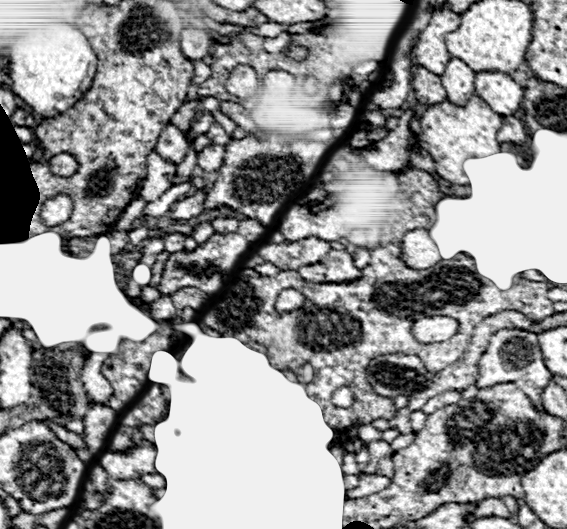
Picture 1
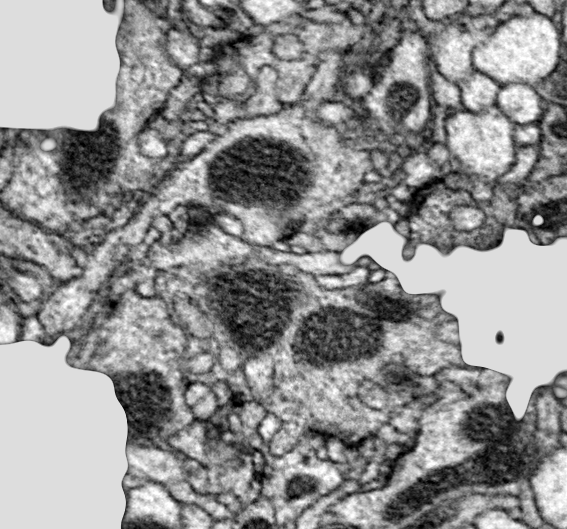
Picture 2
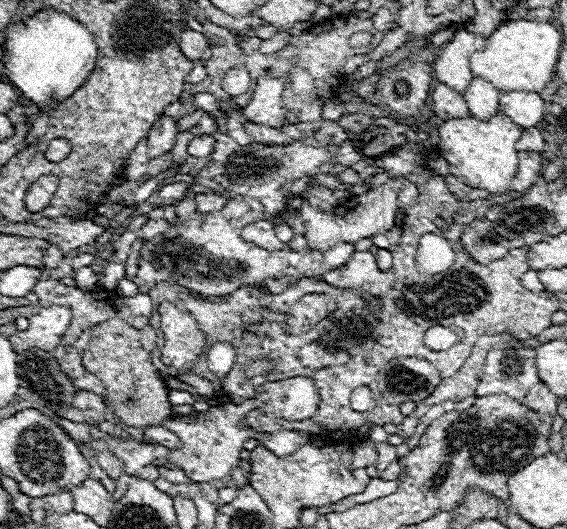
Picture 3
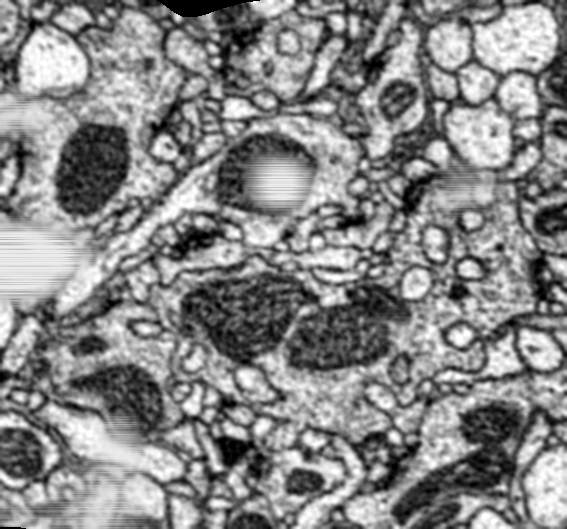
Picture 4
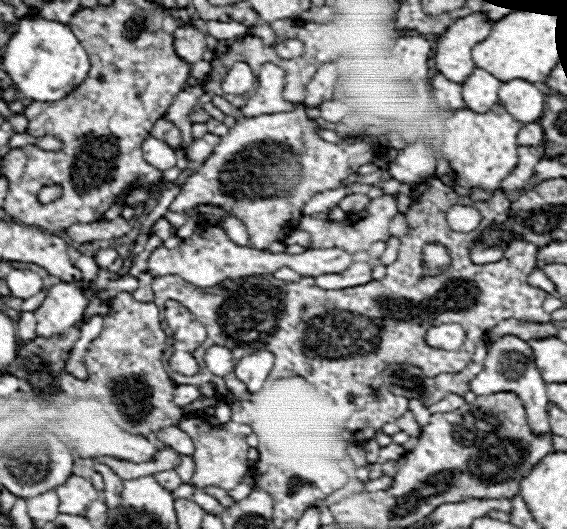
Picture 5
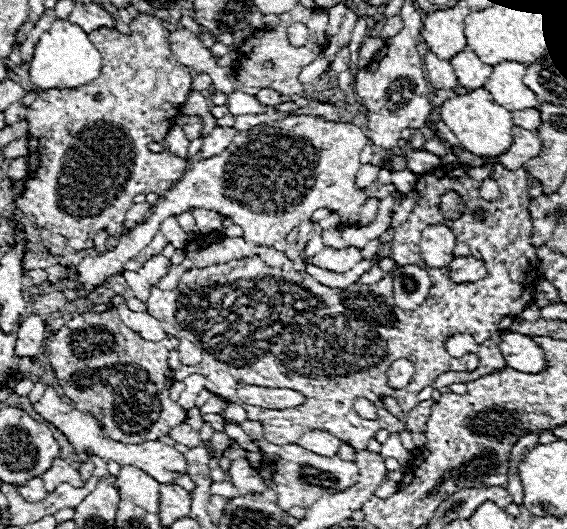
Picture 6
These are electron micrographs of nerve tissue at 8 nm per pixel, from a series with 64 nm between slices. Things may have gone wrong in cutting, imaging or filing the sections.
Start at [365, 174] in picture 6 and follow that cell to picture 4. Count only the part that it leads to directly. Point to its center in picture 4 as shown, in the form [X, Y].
[360, 185]

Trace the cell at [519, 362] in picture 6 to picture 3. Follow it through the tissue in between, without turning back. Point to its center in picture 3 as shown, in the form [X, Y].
[561, 371]

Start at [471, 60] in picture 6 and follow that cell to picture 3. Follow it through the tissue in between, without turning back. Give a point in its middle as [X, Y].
[483, 100]

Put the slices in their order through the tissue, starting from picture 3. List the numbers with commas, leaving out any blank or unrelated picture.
3, 1, 5, 2, 4, 6

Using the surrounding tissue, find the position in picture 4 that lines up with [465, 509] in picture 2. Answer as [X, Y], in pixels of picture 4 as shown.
[460, 510]

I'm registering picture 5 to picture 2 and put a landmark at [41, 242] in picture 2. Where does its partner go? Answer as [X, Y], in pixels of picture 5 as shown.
[42, 244]

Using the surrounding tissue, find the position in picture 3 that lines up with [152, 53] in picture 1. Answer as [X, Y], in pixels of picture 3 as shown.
[151, 52]

